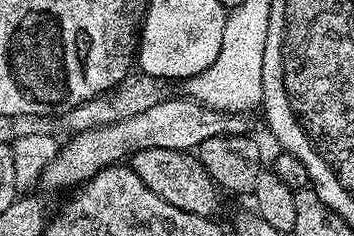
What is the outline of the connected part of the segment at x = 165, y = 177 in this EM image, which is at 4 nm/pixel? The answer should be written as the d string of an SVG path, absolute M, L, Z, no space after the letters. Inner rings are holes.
M146 148L140 152L134 152L130 156L129 167L137 174L137 178L141 178L141 182L145 182L145 186L149 186L149 190L153 190L153 194L157 194L157 198L165 198L165 202L169 202L169 206L177 206L177 210L185 210L189 214L197 216L211 218L216 215L214 212L219 208L221 192L211 175L205 170L203 163L200 162L198 155L168 148Z

